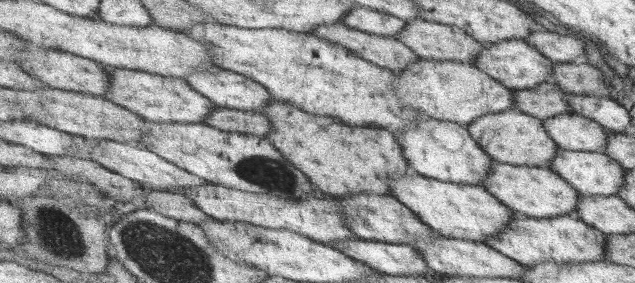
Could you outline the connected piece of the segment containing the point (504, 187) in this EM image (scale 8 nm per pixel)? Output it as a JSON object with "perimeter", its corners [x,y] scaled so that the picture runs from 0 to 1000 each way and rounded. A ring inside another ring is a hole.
{"perimeter":[[[778,569],[775,615],[761,636],[761,664],[811,753],[838,770],[868,774],[907,756],[915,710],[912,678],[865,590],[814,587]]]}

